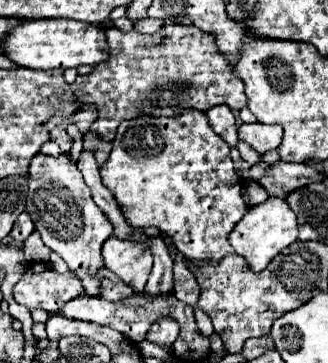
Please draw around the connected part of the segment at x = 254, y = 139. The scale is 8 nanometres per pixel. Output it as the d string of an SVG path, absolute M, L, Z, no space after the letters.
M241 124L239 126L239 138L245 140L255 152L263 154L269 150L275 150L281 144L283 128L281 126L267 126L267 124Z

